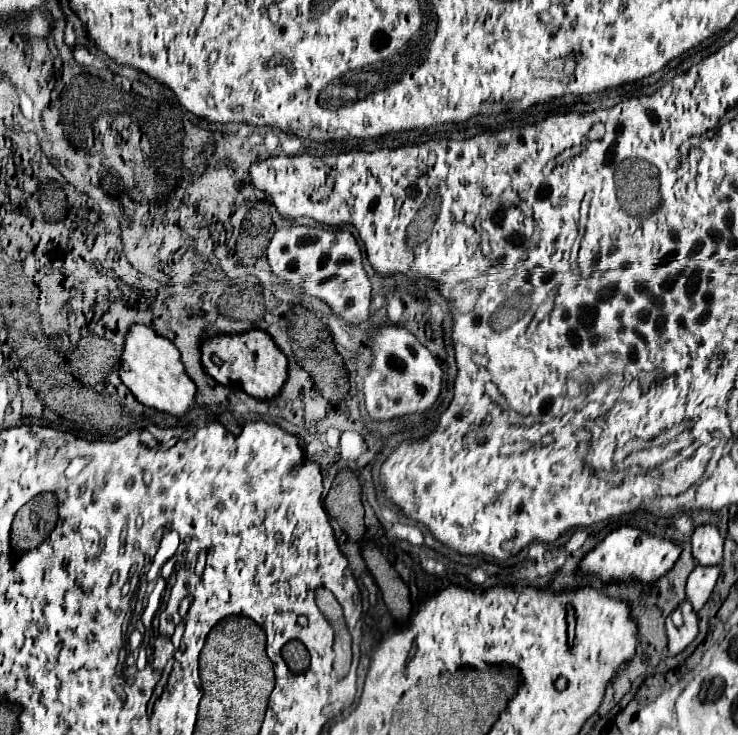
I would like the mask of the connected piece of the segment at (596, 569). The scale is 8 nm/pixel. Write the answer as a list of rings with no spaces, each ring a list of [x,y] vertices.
[[[619,526],[585,556],[579,570],[581,574],[597,574],[603,582],[639,580],[641,584],[649,584],[659,580],[665,572],[669,572],[679,554],[681,554],[679,542],[659,538],[649,532],[641,532],[635,526]]]

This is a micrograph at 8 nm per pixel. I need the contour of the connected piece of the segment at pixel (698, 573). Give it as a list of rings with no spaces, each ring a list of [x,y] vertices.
[[[697,564],[687,580],[687,598],[693,602],[693,608],[699,612],[703,604],[709,600],[715,582],[721,574],[721,566],[701,566]]]

